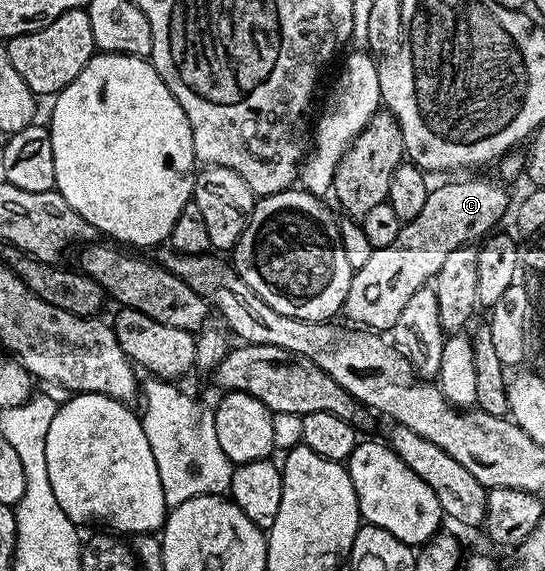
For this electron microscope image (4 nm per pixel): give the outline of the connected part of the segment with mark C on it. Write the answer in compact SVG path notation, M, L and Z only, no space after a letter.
M450 181L447 185L434 185L420 215L403 224L400 235L396 235L392 244L374 249L372 255L368 255L368 263L354 270L344 306L344 317L350 320L347 322L370 331L393 330L396 318L400 311L404 311L408 299L412 299L420 287L433 282L444 259L448 259L452 251L485 238L505 215L510 197L506 194L507 186L497 184L490 181Z

